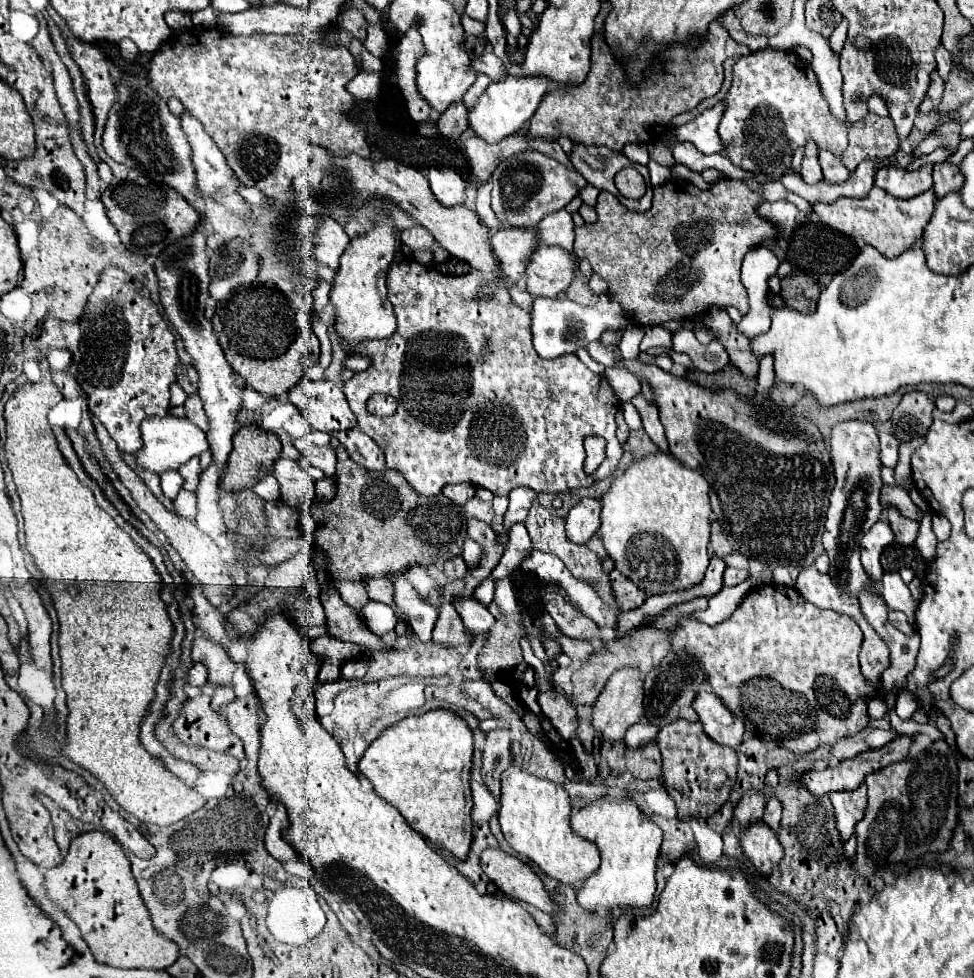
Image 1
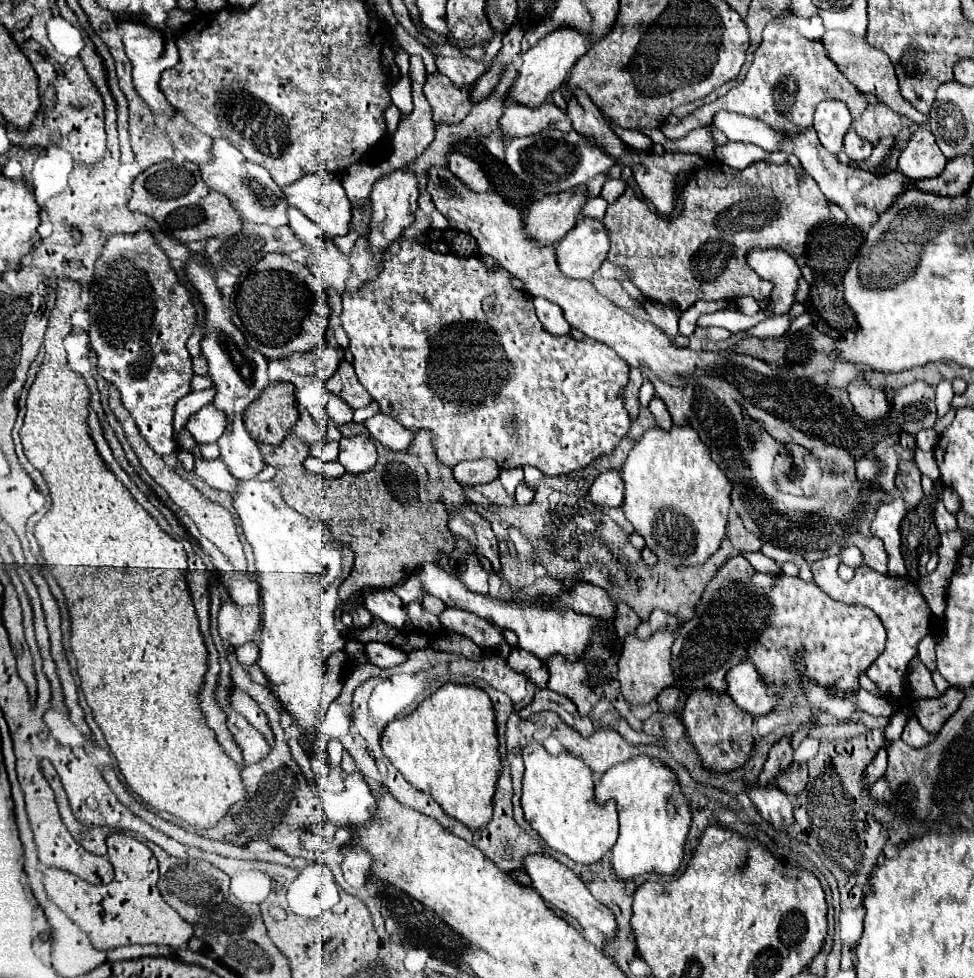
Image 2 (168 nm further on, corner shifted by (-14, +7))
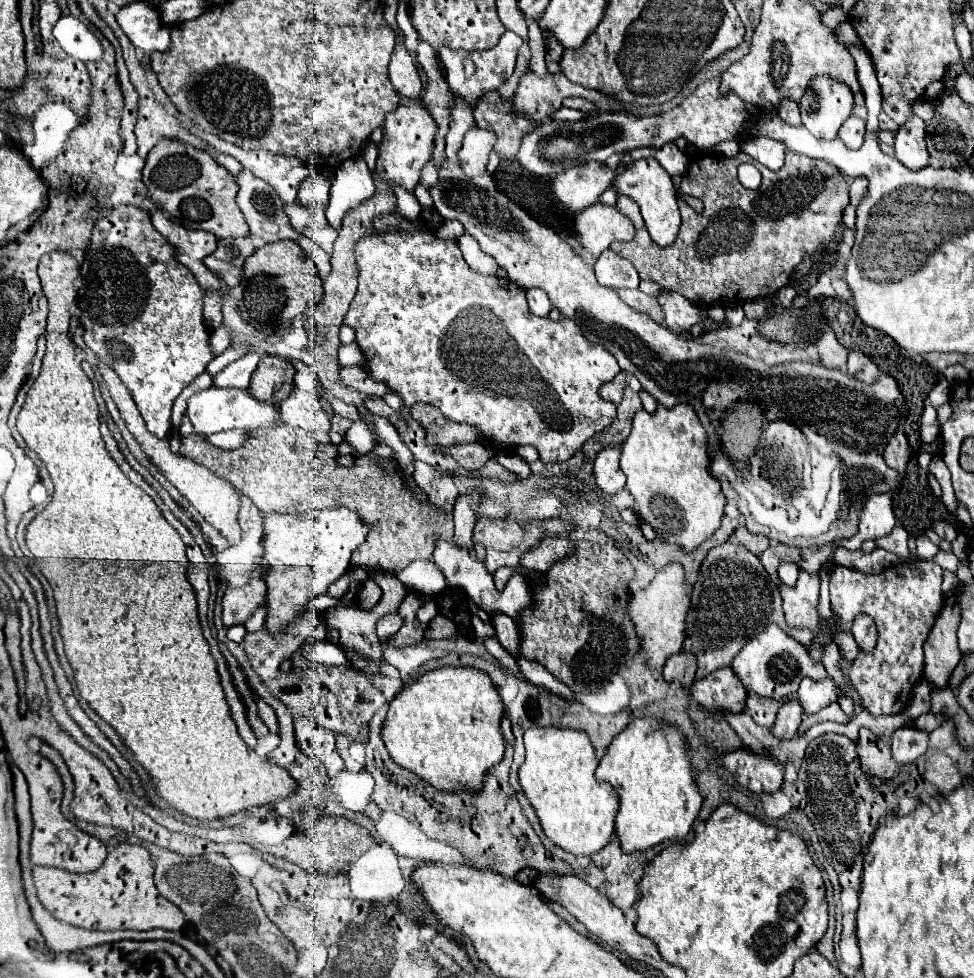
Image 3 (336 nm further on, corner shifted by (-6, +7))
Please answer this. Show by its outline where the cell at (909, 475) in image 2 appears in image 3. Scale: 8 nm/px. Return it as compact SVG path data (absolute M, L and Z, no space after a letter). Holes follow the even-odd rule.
M899 428L897 434L889 440L889 444L885 448L885 462L889 468L895 468L899 472L899 476L905 476L911 456L913 456L913 450L909 446L909 440L907 440L905 432Z

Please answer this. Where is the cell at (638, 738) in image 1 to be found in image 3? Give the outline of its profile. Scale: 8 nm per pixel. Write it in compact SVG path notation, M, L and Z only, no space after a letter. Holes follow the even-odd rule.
M673 654L663 666L663 678L667 682L677 682L683 688L691 688L695 680L695 656L693 654Z

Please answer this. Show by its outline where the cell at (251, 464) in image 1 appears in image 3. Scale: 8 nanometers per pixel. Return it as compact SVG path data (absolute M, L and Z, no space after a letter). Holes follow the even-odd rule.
M263 356L249 384L251 396L255 396L255 400L271 400L271 404L281 404L293 390L293 374L295 370L289 362Z

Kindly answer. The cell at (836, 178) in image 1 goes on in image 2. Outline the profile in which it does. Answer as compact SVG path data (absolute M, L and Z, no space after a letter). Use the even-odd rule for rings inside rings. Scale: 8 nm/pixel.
M849 130L845 134L845 152L851 160L855 162L863 162L871 156L873 152L873 144L869 144L865 138L861 138L855 130Z

